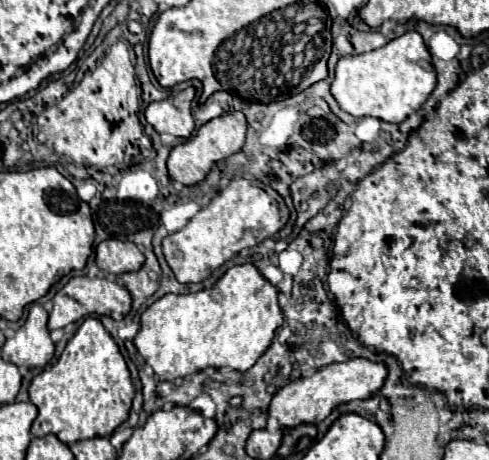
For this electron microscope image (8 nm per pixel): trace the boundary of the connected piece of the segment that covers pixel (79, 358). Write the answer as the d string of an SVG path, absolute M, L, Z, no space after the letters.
M85 318L75 336L67 342L57 364L37 374L29 386L29 400L39 410L31 434L55 434L63 444L109 436L127 420L133 394L135 388L115 340L97 318Z

